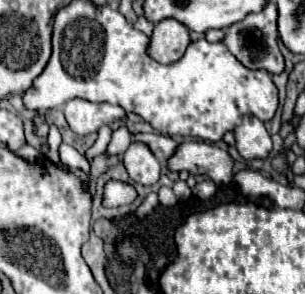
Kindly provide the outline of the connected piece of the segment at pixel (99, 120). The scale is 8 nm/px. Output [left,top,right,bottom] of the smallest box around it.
[65,99,125,135]

